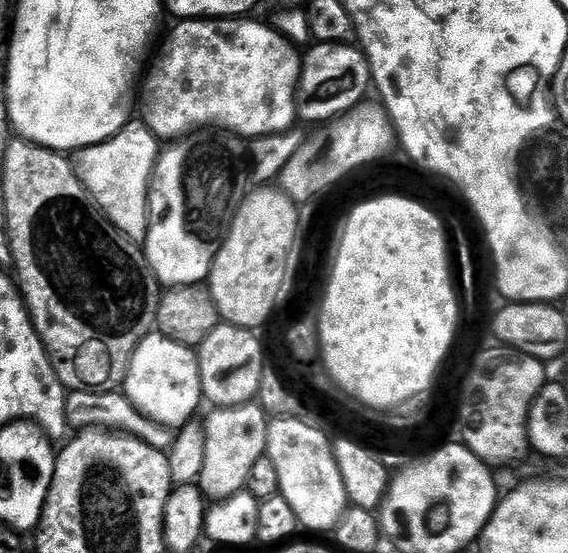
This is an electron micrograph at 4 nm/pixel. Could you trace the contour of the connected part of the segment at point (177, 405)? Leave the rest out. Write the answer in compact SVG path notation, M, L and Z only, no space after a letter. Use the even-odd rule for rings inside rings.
M152 333L130 352L125 394L141 414L168 429L178 429L196 418L195 410L204 402L196 352L163 335Z

